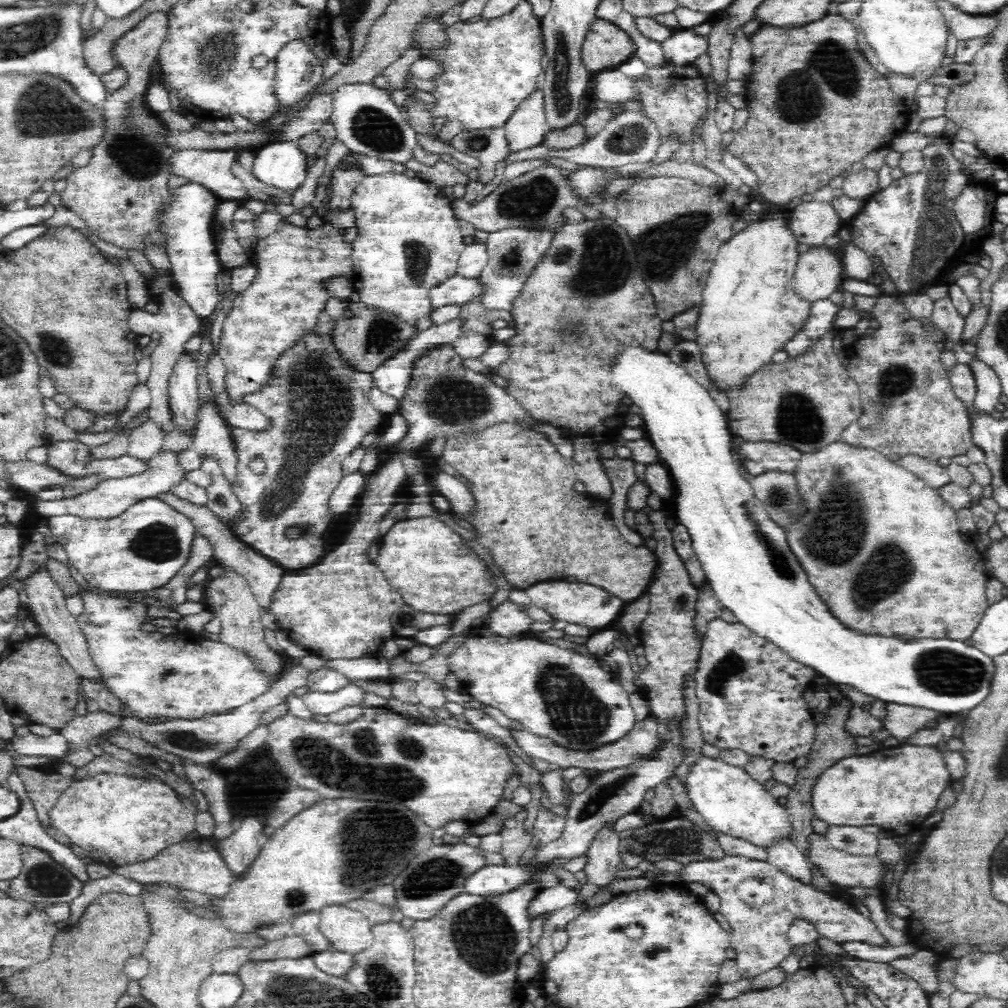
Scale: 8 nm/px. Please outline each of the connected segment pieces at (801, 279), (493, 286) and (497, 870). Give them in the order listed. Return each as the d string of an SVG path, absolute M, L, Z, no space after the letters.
M812 247L797 256L792 273L792 292L800 300L814 304L841 290L844 278L836 249Z
M502 230L489 234L486 242L488 262L477 278L479 293L478 304L486 312L510 312L516 298L518 298L524 284L538 264L545 248L548 248L551 232L528 232L527 230Z
M484 865L464 879L463 892L476 896L502 894L518 886L528 875L519 866Z

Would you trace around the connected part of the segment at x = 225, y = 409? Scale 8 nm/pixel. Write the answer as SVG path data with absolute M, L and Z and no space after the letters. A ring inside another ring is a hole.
M226 388L214 393L213 406L228 427L255 431L262 430L266 426L267 420L257 408L244 401L232 399Z

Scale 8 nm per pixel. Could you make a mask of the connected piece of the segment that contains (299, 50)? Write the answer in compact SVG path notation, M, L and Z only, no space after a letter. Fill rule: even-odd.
M302 42L288 44L278 52L274 95L276 109L290 109L306 99L321 83L323 69Z

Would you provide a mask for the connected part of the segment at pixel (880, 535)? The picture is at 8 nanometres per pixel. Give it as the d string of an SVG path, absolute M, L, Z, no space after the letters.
M842 440L831 442L812 452L801 454L795 468L802 491L809 496L810 512L796 526L790 528L788 543L800 563L810 576L810 581L822 594L833 612L851 628L861 632L882 634L882 636L950 636L954 640L970 639L979 621L982 620L984 609L988 606L984 595L984 584L990 578L987 573L983 554L977 550L971 532L964 532L959 527L956 511L938 494L937 489L930 488L923 480L914 476L904 468L896 468L886 457L869 448L855 447Z

